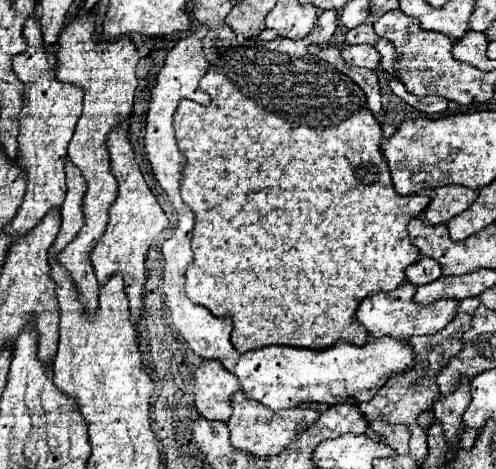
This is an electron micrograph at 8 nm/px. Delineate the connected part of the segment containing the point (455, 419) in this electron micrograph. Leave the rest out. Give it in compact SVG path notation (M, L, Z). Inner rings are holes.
M464 378L456 386L456 392L450 392L448 396L438 396L434 404L434 416L444 426L444 436L448 442L458 440L458 432L462 426L462 414L470 404L470 380Z

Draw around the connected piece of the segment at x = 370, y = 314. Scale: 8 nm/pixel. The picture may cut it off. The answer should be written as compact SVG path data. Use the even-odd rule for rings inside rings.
M404 282L404 286L400 286L392 292L376 292L362 300L362 304L356 312L358 314L356 318L368 330L368 334L374 338L394 336L400 340L408 340L410 336L416 336L416 334L422 336L422 334L440 332L458 314L460 302L454 298L446 298L446 300L438 300L436 304L420 306L414 302L414 294L416 294L416 286L410 282Z

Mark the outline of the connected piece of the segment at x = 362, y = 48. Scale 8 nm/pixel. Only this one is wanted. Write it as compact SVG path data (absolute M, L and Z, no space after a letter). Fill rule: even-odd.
M368 44L344 46L342 58L352 66L362 66L362 68L370 68L370 70L378 70L378 66L380 66L380 54L376 52L374 46L368 46Z

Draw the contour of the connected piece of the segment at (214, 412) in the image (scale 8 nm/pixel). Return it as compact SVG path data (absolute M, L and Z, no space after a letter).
M204 360L194 372L196 408L206 420L228 422L232 416L230 398L240 390L240 382L216 360Z

